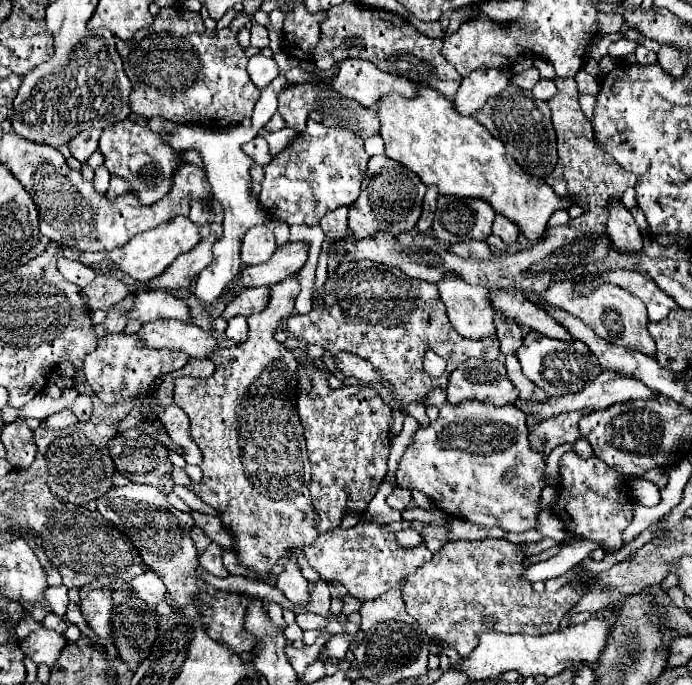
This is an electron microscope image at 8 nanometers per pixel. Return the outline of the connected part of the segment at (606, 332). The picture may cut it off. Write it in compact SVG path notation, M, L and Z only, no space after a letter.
M568 279L568 281L560 281L560 283L552 283L548 287L548 291L536 295L536 293L526 293L528 299L536 299L542 297L546 303L552 303L556 307L562 307L564 311L572 313L574 317L582 319L592 331L596 331L598 337L602 337L608 343L626 347L626 349L634 349L640 351L648 357L656 355L656 345L654 339L650 337L646 325L648 325L648 315L646 315L646 305L636 299L634 295L630 295L628 291L622 291L616 285L602 285L598 289L594 289L594 293L580 297L574 293L574 281L576 279Z

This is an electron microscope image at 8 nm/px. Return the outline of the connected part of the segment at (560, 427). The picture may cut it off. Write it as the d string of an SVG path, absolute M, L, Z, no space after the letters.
M572 411L572 413L562 413L548 421L538 423L528 433L530 447L534 451L540 451L544 457L548 457L554 447L564 445L564 443L574 443L574 439L580 437L580 435L576 435L576 431L578 431L578 419L582 415L588 415L588 413Z

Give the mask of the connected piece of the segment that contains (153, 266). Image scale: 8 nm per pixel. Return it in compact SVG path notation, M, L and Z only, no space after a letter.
M174 217L172 221L168 223L162 223L158 225L156 229L150 229L150 231L144 231L140 235L136 235L136 239L130 239L124 247L120 249L114 249L112 253L100 253L96 255L98 261L102 259L108 259L112 261L122 273L130 275L132 279L136 281L150 281L154 277L158 277L160 273L164 273L164 269L182 253L190 251L192 247L196 247L200 241L200 227L196 223L192 223L188 217Z

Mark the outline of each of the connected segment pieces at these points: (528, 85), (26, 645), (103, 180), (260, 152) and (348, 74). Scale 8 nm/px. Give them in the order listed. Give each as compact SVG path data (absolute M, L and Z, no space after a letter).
M532 67L528 71L522 71L522 73L514 75L514 79L512 79L512 83L522 87L522 89L532 89L538 81L540 81L540 73L538 73L536 67Z
M38 627L30 633L30 637L20 643L20 649L24 655L28 655L36 663L48 665L52 669L56 665L56 659L60 657L60 651L66 647L66 637L62 633L50 631L46 627Z
M100 165L96 169L96 175L94 175L94 185L96 185L96 191L100 193L106 193L108 191L108 181L110 181L110 173L104 165Z
M254 137L252 141L244 143L242 151L244 151L246 155L250 155L250 157L252 157L258 165L262 165L262 167L272 161L272 157L270 157L270 153L268 153L268 143L266 143L262 137Z
M346 59L340 63L340 71L332 81L334 89L360 105L374 109L382 97L390 93L398 93L402 97L416 97L420 83L388 75L376 69L374 63L364 59Z

